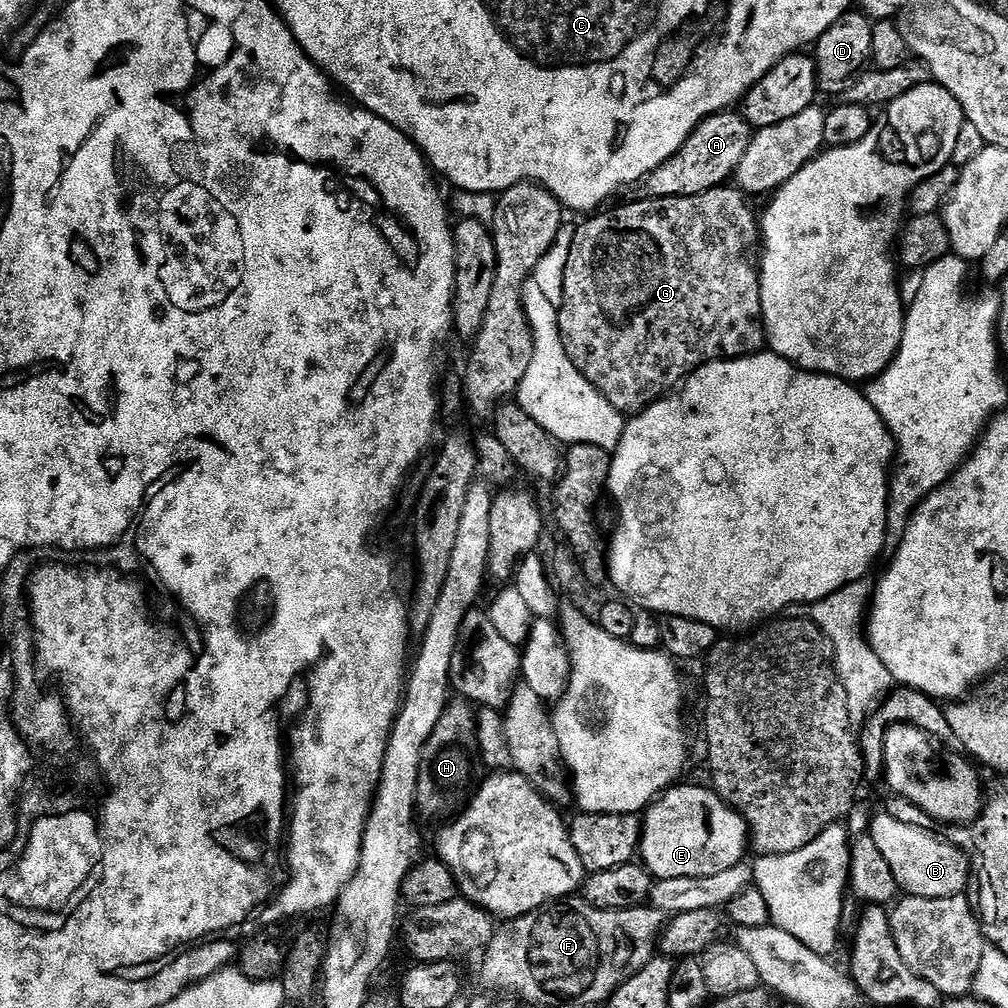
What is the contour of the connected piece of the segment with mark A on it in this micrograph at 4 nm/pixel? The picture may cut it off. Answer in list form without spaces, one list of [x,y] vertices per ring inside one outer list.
[[[725,110],[708,116],[670,159],[644,177],[643,195],[648,198],[682,198],[727,185],[735,177],[736,167],[742,162],[742,154],[746,154],[753,135],[752,125],[739,111]]]

